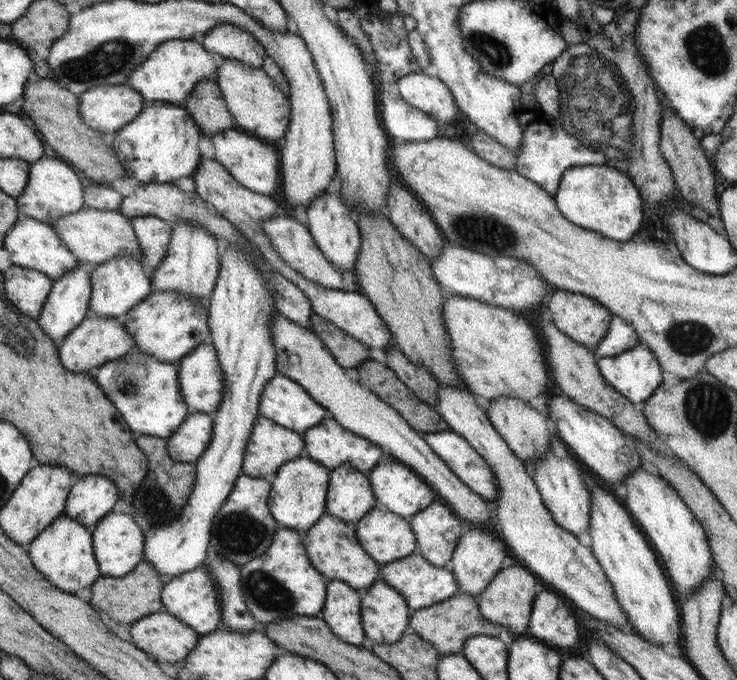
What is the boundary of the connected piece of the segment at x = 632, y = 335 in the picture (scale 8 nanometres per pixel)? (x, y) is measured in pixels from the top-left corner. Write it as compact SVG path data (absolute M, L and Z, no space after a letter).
M619 316L612 317L609 332L596 347L596 351L603 357L614 357L634 349L638 345L639 336L635 327L626 319Z

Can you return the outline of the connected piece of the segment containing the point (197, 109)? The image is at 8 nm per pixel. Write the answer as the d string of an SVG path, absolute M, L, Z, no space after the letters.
M209 77L201 80L186 100L184 107L195 119L204 136L214 137L216 133L233 128L232 122L235 118L228 112L226 103L223 94L220 94L219 86Z

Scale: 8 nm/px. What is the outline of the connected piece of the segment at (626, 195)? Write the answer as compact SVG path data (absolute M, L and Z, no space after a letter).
M609 164L575 166L565 170L554 197L562 214L576 226L614 241L631 240L644 220L644 200L639 187L627 174Z

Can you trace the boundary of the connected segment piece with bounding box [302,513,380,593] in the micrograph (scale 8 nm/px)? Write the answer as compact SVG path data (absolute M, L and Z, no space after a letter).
M326 513L311 529L302 533L302 541L312 566L330 581L346 582L361 593L377 581L380 563L363 549L354 525Z

